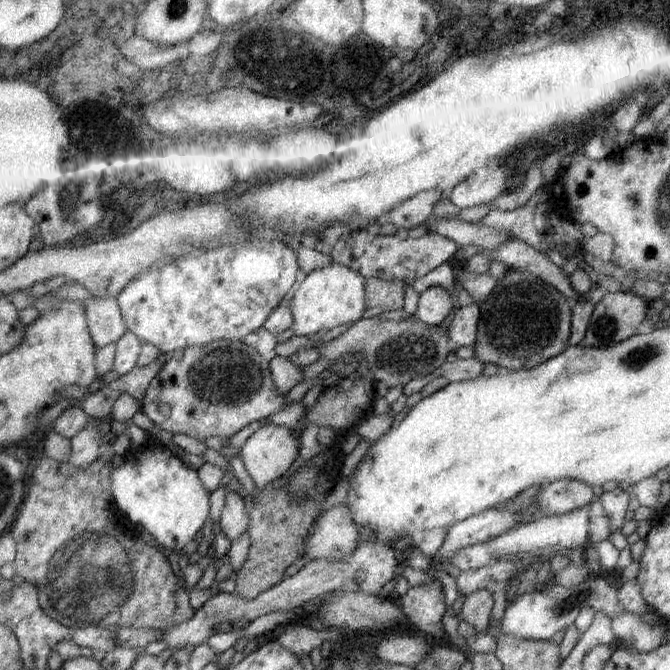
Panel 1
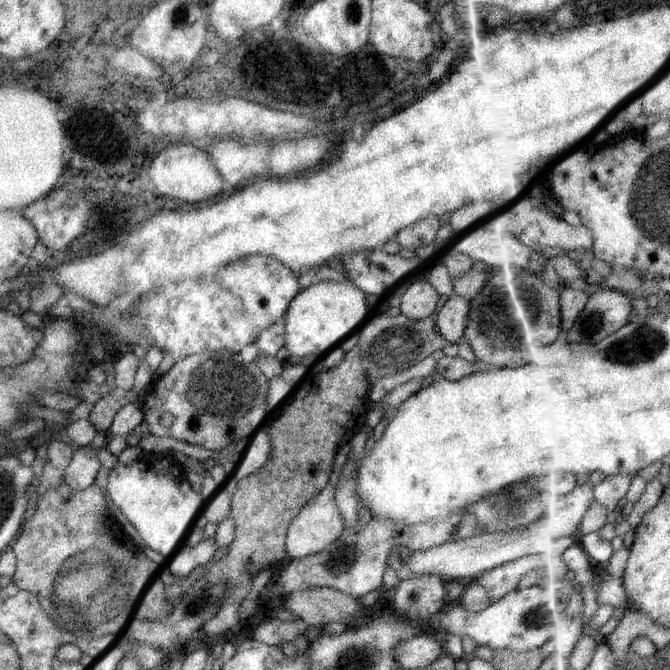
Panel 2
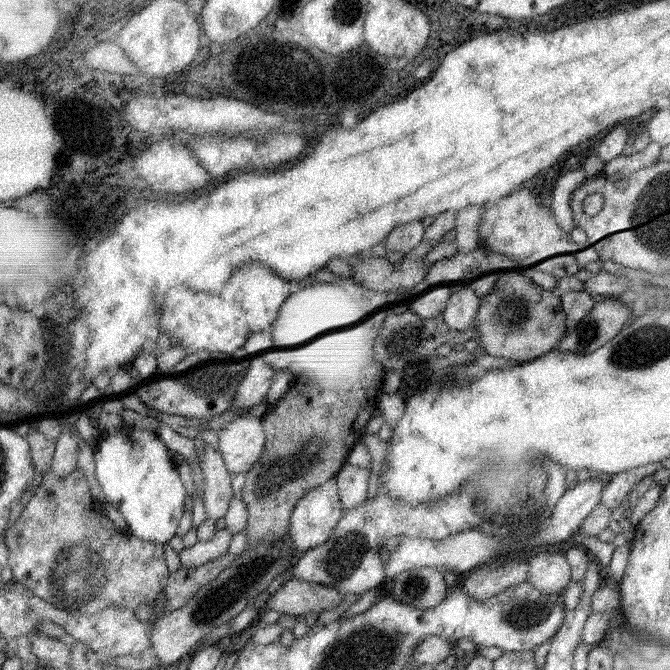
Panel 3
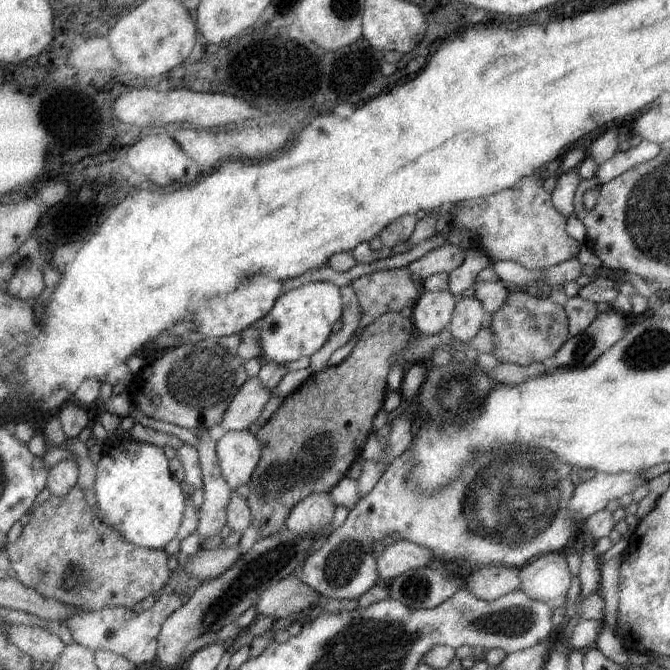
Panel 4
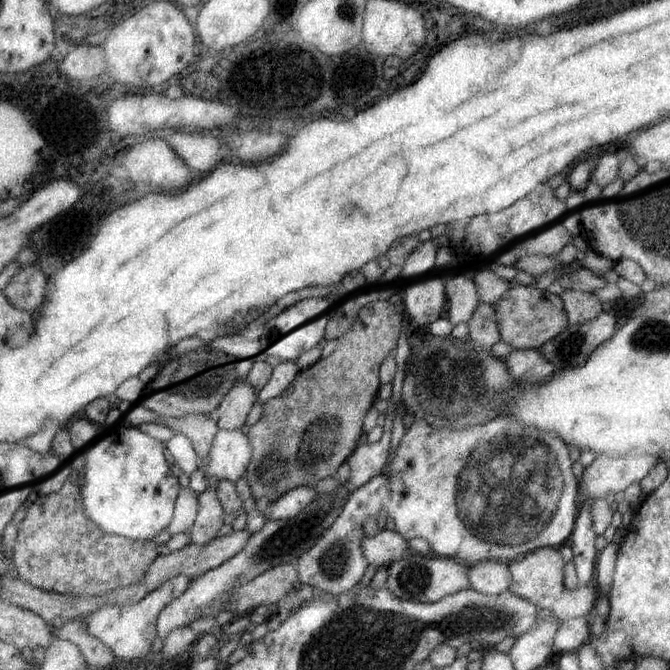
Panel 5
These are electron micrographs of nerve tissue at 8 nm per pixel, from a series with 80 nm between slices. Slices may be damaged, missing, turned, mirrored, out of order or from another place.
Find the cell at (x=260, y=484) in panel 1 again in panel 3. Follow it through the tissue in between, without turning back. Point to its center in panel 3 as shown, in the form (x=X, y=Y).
(x=240, y=443)

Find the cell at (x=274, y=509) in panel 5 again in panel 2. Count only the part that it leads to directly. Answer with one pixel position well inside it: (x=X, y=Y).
(x=319, y=524)

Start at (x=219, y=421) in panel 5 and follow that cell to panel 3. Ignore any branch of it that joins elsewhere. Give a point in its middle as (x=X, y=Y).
(x=259, y=377)

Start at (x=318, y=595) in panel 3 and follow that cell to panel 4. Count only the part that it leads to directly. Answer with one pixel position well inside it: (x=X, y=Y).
(x=287, y=597)

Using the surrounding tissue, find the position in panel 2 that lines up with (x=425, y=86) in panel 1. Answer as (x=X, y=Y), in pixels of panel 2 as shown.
(x=437, y=96)

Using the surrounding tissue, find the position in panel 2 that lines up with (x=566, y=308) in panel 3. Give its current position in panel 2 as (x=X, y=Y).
(x=562, y=305)

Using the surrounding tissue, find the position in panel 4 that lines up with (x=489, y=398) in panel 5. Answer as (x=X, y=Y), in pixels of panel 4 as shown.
(x=494, y=409)

